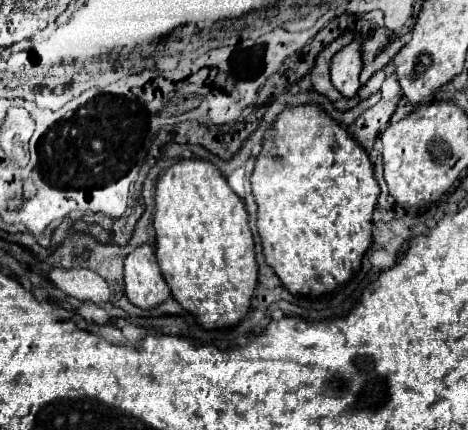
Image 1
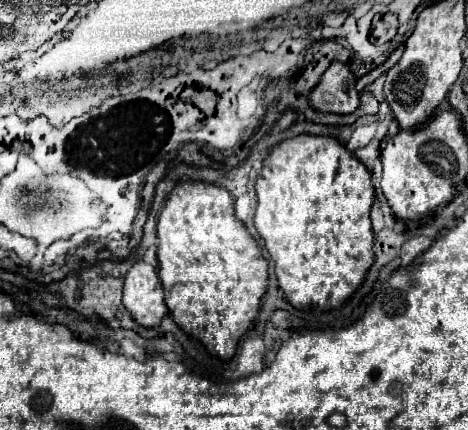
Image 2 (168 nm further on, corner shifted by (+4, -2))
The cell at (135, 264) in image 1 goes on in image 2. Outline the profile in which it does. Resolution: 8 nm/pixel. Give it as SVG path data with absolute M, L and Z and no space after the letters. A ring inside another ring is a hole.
M136 260L132 264L128 274L124 276L124 306L142 326L158 326L162 316L168 314L168 308L164 302L164 290L162 290L158 272L152 264L146 264L144 260Z

